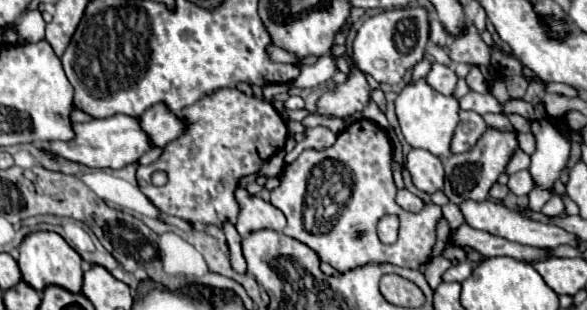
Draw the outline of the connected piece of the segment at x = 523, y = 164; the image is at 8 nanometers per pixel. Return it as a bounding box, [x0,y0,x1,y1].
[505,148,530,175]

